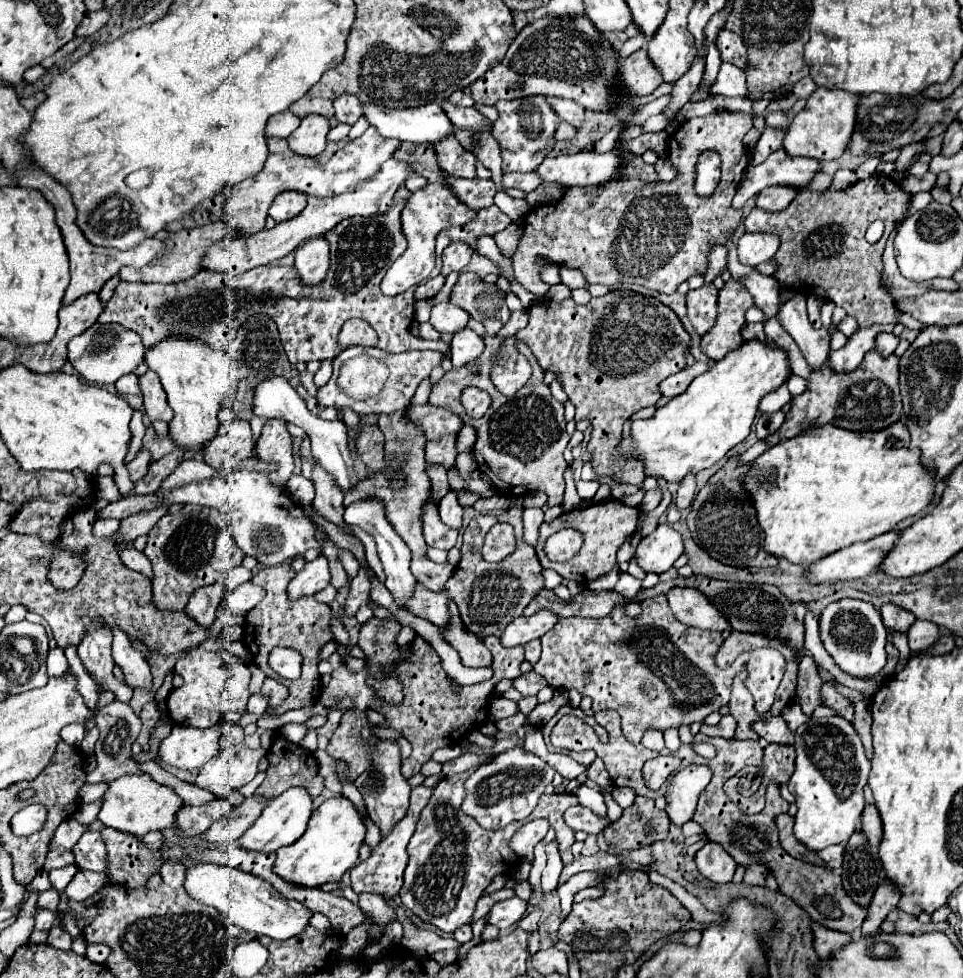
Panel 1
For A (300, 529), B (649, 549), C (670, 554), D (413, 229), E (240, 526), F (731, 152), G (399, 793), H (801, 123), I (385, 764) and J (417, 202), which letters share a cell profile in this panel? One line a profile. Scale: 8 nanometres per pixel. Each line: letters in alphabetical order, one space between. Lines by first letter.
A E
B C
D J
F
G I
H

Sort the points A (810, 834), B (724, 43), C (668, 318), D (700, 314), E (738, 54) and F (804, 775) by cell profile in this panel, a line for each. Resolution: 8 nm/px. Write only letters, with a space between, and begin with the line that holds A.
A F
B E
C
D

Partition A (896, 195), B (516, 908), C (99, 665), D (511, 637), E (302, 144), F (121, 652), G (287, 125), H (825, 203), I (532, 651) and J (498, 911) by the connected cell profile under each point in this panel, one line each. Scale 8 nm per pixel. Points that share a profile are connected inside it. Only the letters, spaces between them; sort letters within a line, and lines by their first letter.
A H
B J
C
D
E
F
G
I

